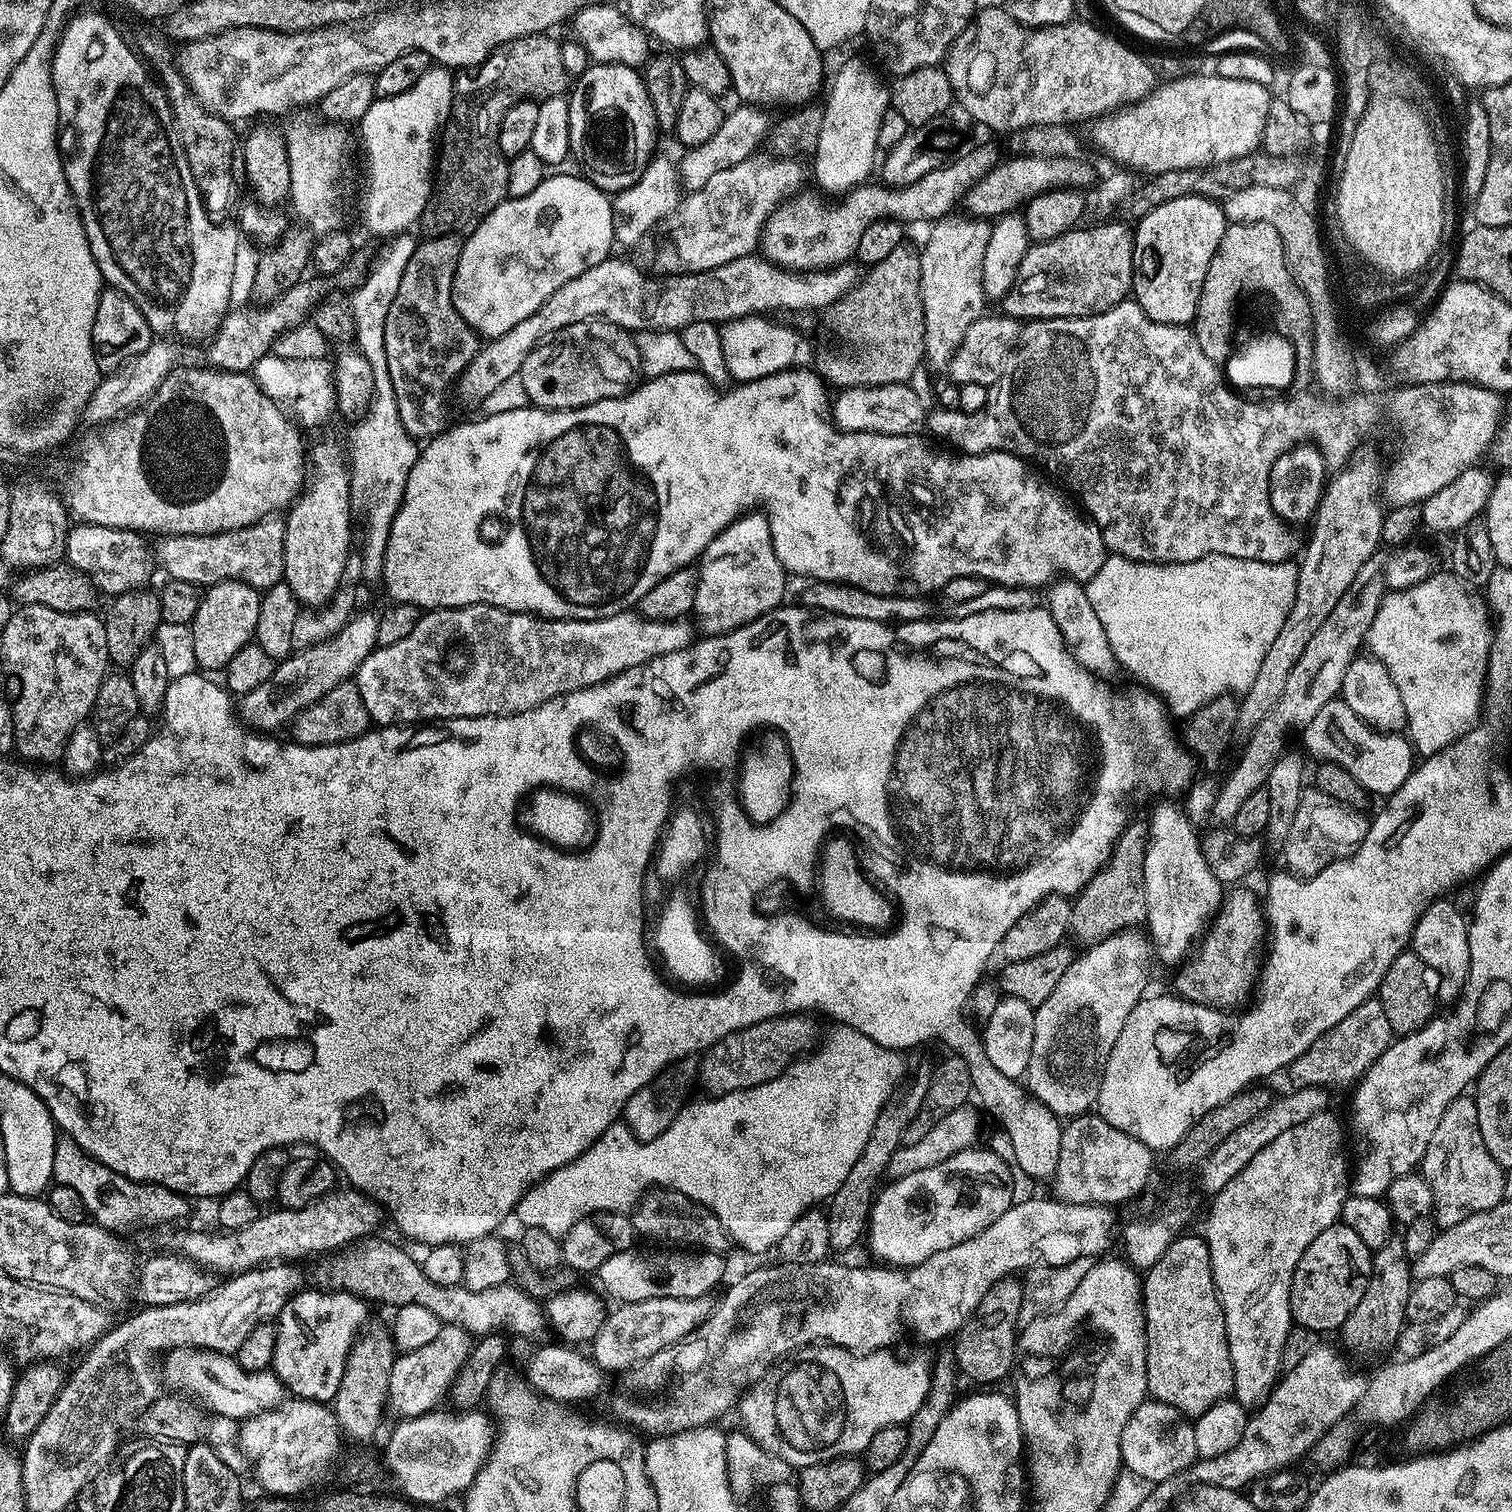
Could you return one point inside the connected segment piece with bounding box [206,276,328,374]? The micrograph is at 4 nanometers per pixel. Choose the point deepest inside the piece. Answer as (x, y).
(245, 335)

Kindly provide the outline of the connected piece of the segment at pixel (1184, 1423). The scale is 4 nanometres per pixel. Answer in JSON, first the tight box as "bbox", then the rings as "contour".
{"bbox":[1120,1399,1198,1482],"contour":[[[1145,1399],[1134,1414],[1130,1414],[1126,1426],[1122,1426],[1120,1456],[1127,1471],[1142,1474],[1142,1478],[1153,1482],[1168,1480],[1179,1472],[1187,1473],[1198,1459],[1194,1446],[1194,1423],[1174,1410],[1174,1406]]]}

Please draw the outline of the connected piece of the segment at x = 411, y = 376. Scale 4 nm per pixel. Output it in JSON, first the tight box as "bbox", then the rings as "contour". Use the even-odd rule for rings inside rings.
{"bbox":[386,234,482,442],"contour":[[[456,234],[428,236],[424,240],[421,239],[416,245],[410,262],[406,262],[406,266],[402,270],[402,282],[398,282],[398,294],[394,294],[394,302],[390,302],[390,314],[386,314],[386,366],[390,370],[390,382],[394,386],[394,394],[398,402],[398,418],[402,418],[402,426],[406,426],[406,430],[410,435],[420,442],[427,441],[429,438],[437,436],[439,432],[444,431],[446,427],[446,421],[444,421],[444,395],[447,394],[448,387],[451,384],[453,387],[454,381],[462,375],[464,368],[474,359],[476,352],[482,347],[481,337],[458,315],[455,306],[451,302],[452,279],[454,278],[455,268],[458,266],[461,243],[461,237]]]}

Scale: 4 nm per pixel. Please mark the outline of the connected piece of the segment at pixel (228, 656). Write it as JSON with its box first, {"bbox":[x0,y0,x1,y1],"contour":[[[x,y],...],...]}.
{"bbox":[190,580,261,673],"contour":[[[223,580],[211,585],[201,595],[197,614],[190,623],[197,669],[219,673],[227,667],[234,654],[253,643],[259,626],[261,597],[261,589],[251,588],[240,580]]]}

